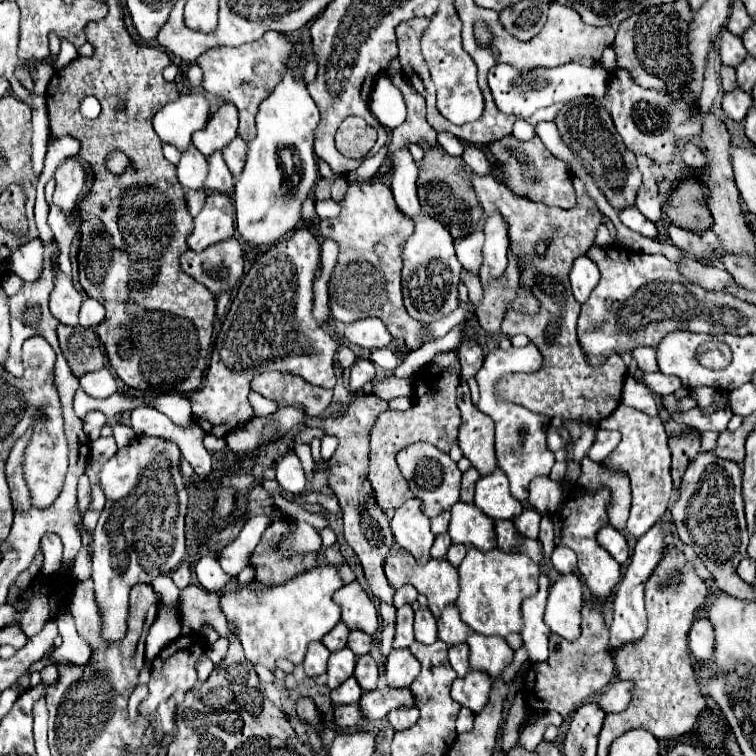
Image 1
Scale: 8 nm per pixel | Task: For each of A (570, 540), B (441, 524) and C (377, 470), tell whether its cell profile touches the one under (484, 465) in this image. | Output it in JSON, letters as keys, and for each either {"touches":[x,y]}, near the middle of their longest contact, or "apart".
{"A":"apart","B":"apart","C":{"touches":[459,410]}}

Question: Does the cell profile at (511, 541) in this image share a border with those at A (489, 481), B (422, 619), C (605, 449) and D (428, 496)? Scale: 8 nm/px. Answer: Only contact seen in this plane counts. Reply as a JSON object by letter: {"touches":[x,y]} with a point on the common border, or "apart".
{"A":{"touches":[503,519]},"B":"apart","C":"apart","D":"apart"}

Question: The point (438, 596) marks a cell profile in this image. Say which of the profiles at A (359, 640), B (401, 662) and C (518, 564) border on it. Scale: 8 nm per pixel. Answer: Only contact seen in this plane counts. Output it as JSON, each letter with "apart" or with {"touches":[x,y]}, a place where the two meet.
{"A":"apart","B":"apart","C":{"touches":[458,584]}}

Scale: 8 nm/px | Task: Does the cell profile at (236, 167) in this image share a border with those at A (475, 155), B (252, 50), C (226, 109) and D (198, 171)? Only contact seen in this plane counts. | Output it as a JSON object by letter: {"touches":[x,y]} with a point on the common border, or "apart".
{"A":"apart","B":{"touches":[242,138]},"C":{"touches":[229,142]},"D":"apart"}

